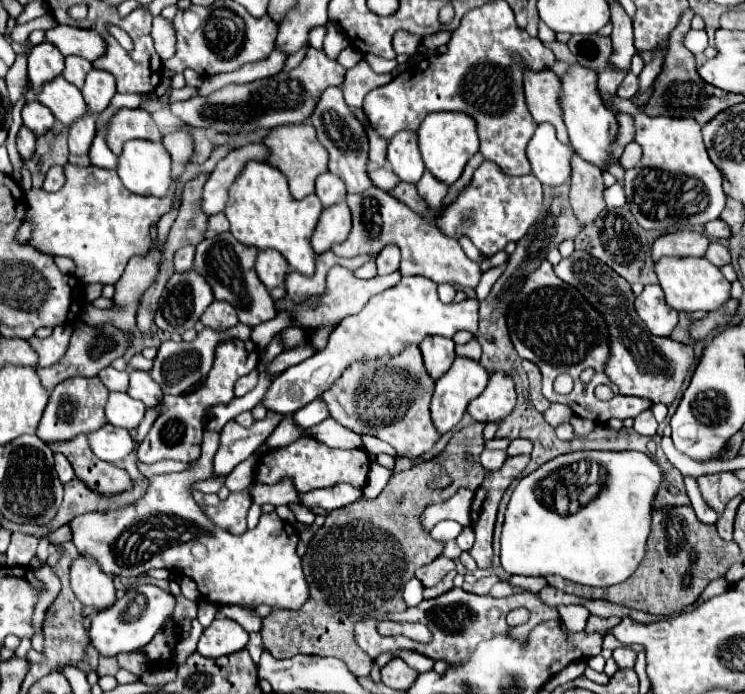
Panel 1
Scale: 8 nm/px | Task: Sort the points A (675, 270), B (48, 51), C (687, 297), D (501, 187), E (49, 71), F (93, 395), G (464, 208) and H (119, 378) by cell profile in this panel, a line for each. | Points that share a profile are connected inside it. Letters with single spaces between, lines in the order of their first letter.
A C
B E
D G
F
H

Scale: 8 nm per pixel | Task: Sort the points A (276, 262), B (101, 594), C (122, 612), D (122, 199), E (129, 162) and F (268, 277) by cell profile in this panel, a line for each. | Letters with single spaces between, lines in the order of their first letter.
A F
B
C
D
E

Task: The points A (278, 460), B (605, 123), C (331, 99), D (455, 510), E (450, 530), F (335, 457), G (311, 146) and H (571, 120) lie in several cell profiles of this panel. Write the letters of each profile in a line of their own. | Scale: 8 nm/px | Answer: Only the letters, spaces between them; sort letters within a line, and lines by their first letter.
A F
B H
C
D
E
G

